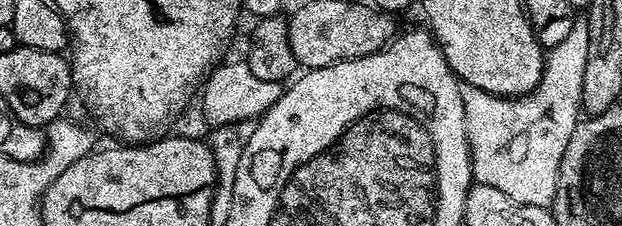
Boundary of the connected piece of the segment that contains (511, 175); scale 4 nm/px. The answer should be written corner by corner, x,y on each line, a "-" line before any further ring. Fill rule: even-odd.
576,18
570,26
570,34
566,34
566,38
558,42
558,46
547,49
542,78
535,90
528,95
515,98
495,96
469,84
461,87
475,183
494,186
494,190
502,190
506,198
519,204
551,209
552,199
556,197
562,154
566,154
566,142
570,142
570,134
574,134
582,116
580,99
582,98
582,73
586,70
586,50
590,50
588,21
584,18

